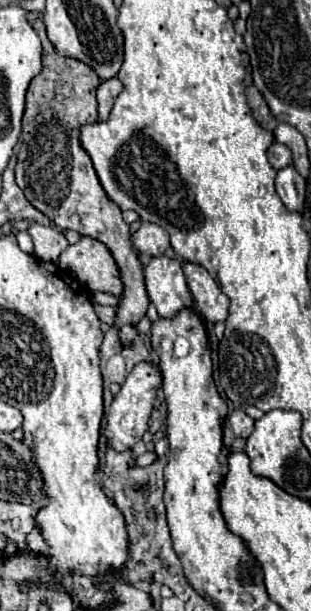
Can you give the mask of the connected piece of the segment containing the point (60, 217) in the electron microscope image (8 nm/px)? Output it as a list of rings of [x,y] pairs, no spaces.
[[[36,19],[32,25],[42,39],[44,69],[32,79],[26,93],[16,183],[24,191],[26,199],[46,217],[50,217],[60,229],[78,231],[80,235],[92,237],[110,249],[118,265],[120,279],[124,283],[124,293],[118,305],[114,327],[136,327],[138,321],[146,315],[150,303],[144,287],[142,263],[130,243],[130,231],[128,225],[122,221],[122,211],[106,197],[92,167],[92,161],[78,141],[80,127],[84,123],[98,121],[96,89],[100,85],[100,77],[86,63],[74,57],[60,55],[48,41],[44,23],[40,19]]]

